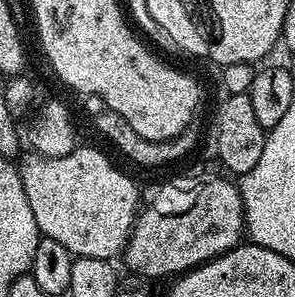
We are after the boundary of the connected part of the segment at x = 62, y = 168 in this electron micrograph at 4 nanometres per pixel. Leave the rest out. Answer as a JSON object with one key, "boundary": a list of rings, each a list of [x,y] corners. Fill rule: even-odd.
{"boundary":[[[83,145],[68,158],[36,153],[25,157],[19,163],[23,193],[27,193],[27,205],[35,213],[42,236],[59,241],[75,257],[116,260],[124,252],[139,210],[132,177],[124,175],[103,152]]]}

